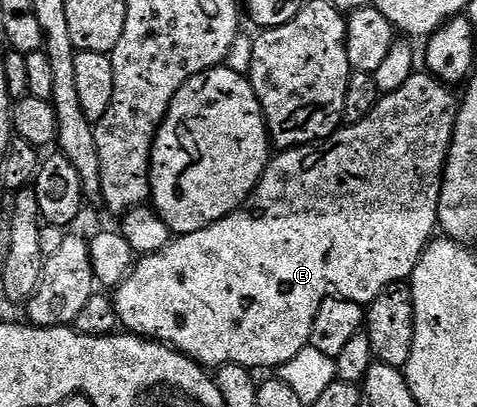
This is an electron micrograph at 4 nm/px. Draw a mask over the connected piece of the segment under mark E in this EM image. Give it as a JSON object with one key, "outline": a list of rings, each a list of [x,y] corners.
{"outline":[[[415,73],[399,89],[382,94],[381,100],[358,123],[353,123],[350,127],[342,125],[332,135],[315,143],[307,143],[304,147],[291,147],[274,154],[265,166],[265,172],[257,187],[237,210],[207,225],[207,229],[173,237],[165,248],[152,255],[140,256],[134,262],[132,271],[115,288],[120,326],[126,332],[172,345],[182,355],[188,355],[190,359],[209,369],[222,367],[224,363],[234,363],[250,369],[280,369],[284,363],[291,361],[291,357],[295,357],[295,353],[309,346],[311,325],[324,299],[336,297],[368,305],[375,301],[375,297],[379,297],[379,293],[383,293],[383,289],[387,289],[387,285],[408,280],[439,227],[437,214],[441,183],[445,180],[445,163],[449,160],[449,146],[453,143],[453,130],[457,124],[459,110],[459,99],[458,96],[453,96],[453,91],[452,86],[439,82],[434,75]]]}

